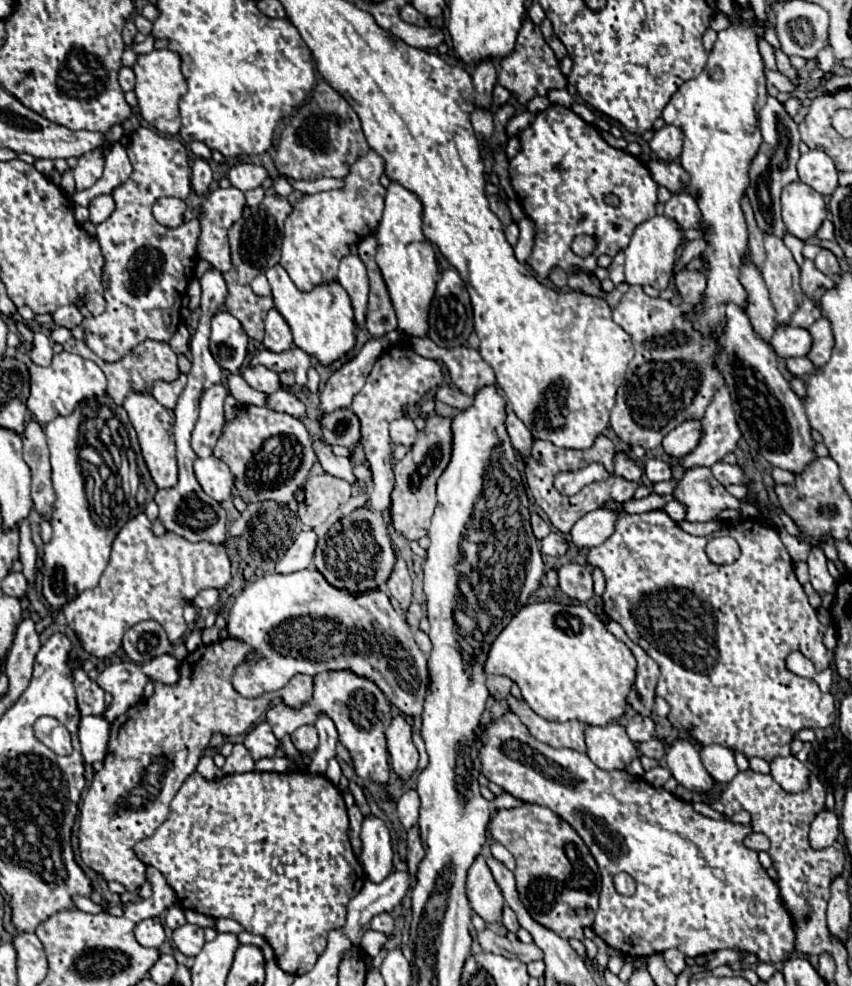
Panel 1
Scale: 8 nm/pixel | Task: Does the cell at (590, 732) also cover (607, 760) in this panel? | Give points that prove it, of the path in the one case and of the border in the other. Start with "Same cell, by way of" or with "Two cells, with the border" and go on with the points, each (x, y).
Same cell, by way of (611, 755)

